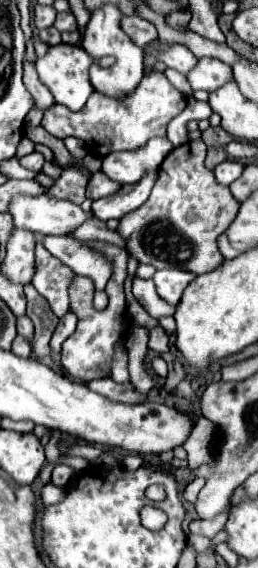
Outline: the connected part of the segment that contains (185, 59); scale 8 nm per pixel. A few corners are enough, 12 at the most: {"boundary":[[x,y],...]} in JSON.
{"boundary":[[176,44],[162,52],[168,68],[188,74],[196,56],[186,46]]}

